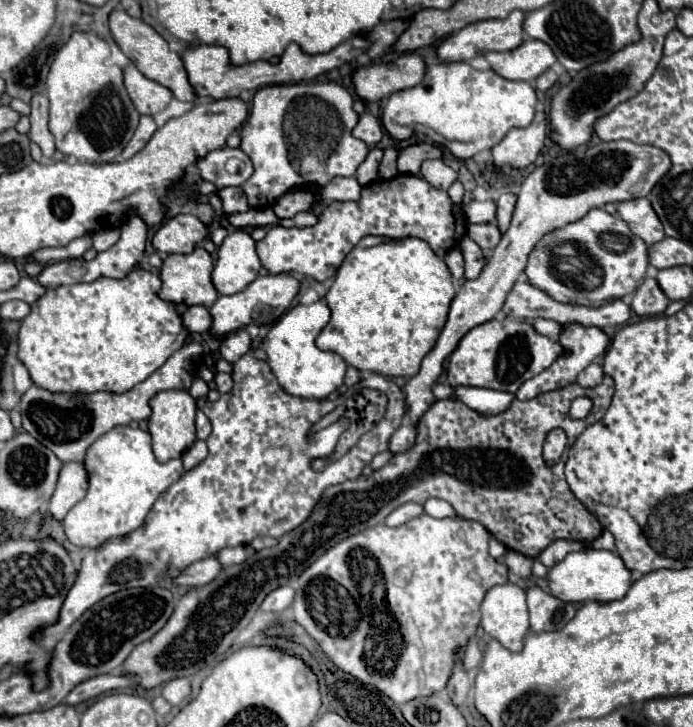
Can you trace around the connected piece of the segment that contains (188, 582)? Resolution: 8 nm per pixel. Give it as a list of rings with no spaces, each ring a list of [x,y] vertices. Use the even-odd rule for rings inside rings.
[[[207,557],[201,561],[195,561],[193,565],[185,567],[175,579],[173,585],[183,585],[183,587],[197,587],[197,585],[207,585],[213,581],[213,577],[221,571],[221,565],[215,557]]]

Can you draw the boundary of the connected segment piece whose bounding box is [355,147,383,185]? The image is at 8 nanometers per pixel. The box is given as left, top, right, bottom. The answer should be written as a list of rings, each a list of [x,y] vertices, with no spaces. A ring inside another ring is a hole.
[[[377,147],[371,149],[371,153],[367,155],[367,159],[359,165],[355,179],[357,179],[361,185],[369,185],[369,183],[377,181],[377,171],[379,171],[381,159],[383,159],[383,151],[377,149]]]

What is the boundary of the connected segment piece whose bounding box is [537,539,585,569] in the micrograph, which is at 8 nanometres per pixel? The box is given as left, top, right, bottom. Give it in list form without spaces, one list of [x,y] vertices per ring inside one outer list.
[[[557,539],[553,541],[545,551],[541,551],[541,555],[537,557],[537,561],[541,561],[547,569],[553,567],[557,561],[561,561],[567,553],[571,551],[581,551],[585,545],[581,541],[567,541],[567,539]]]

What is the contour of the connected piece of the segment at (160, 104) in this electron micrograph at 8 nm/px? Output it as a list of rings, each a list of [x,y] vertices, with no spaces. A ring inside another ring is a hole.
[[[135,65],[125,67],[125,87],[141,115],[155,115],[173,99],[173,93],[167,87],[147,79]]]

